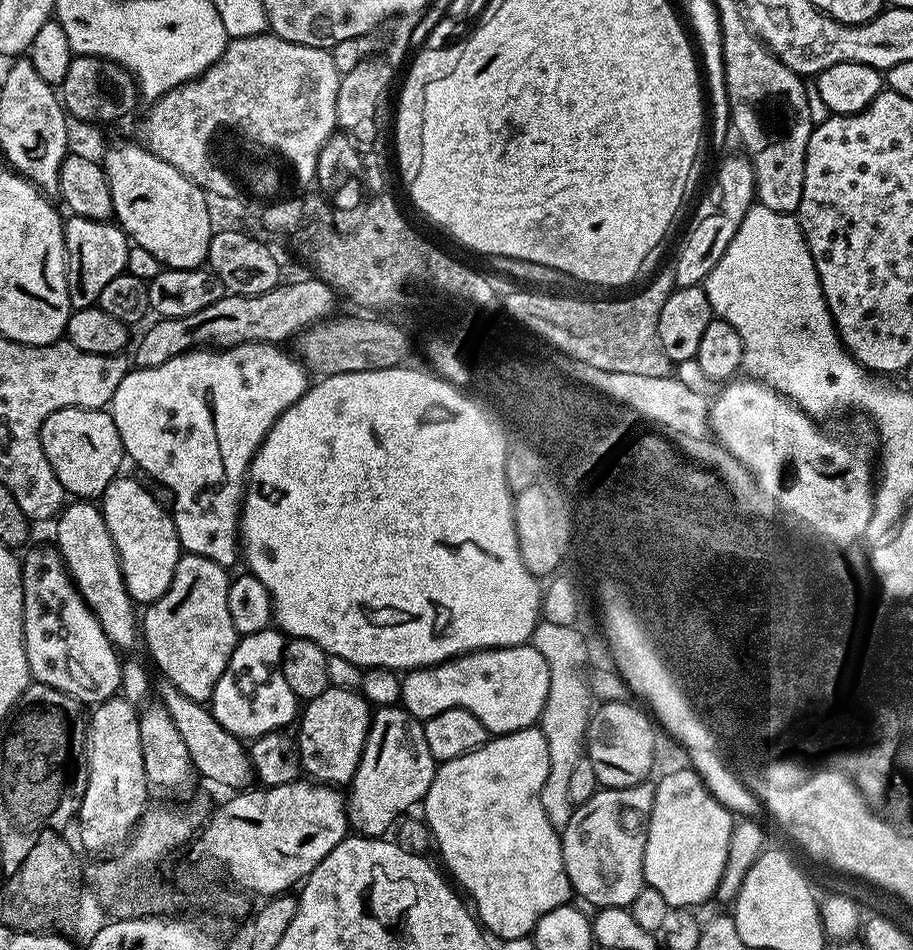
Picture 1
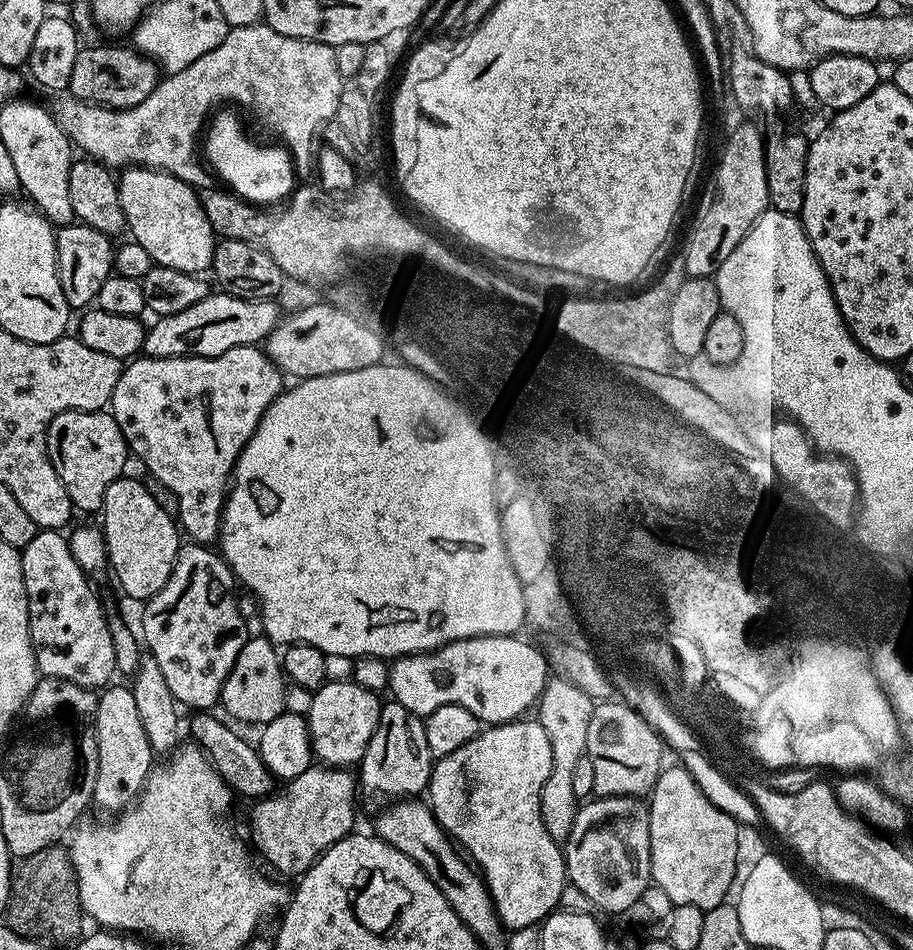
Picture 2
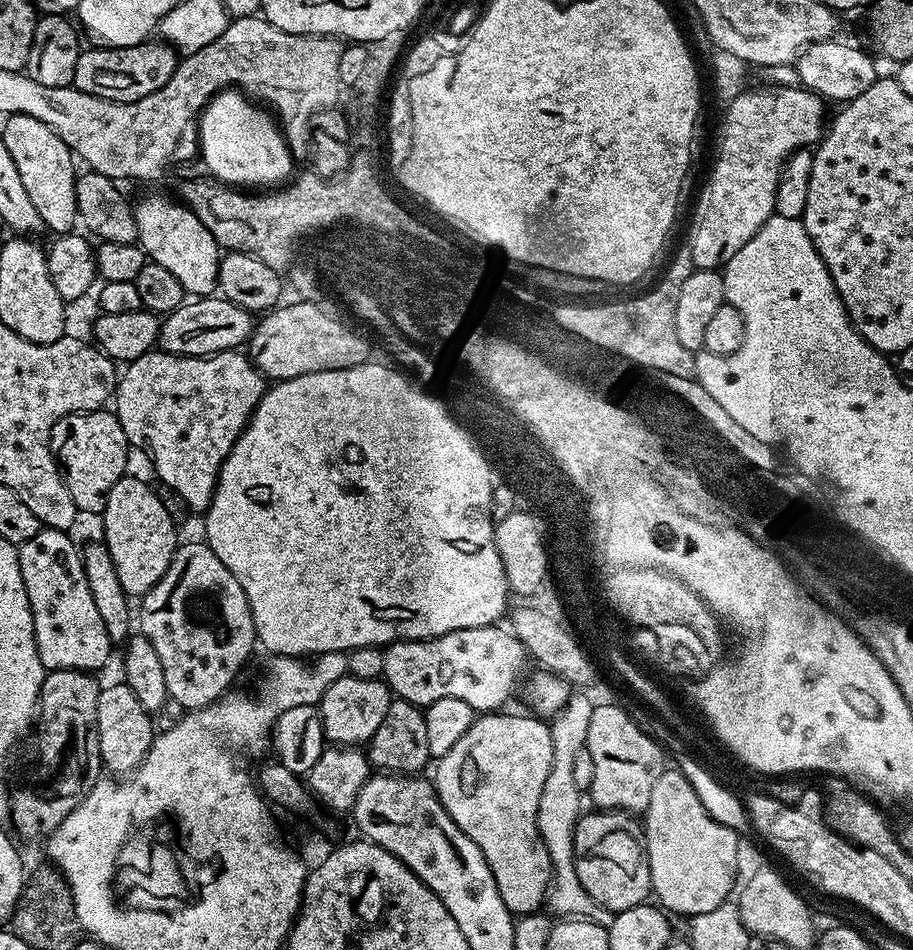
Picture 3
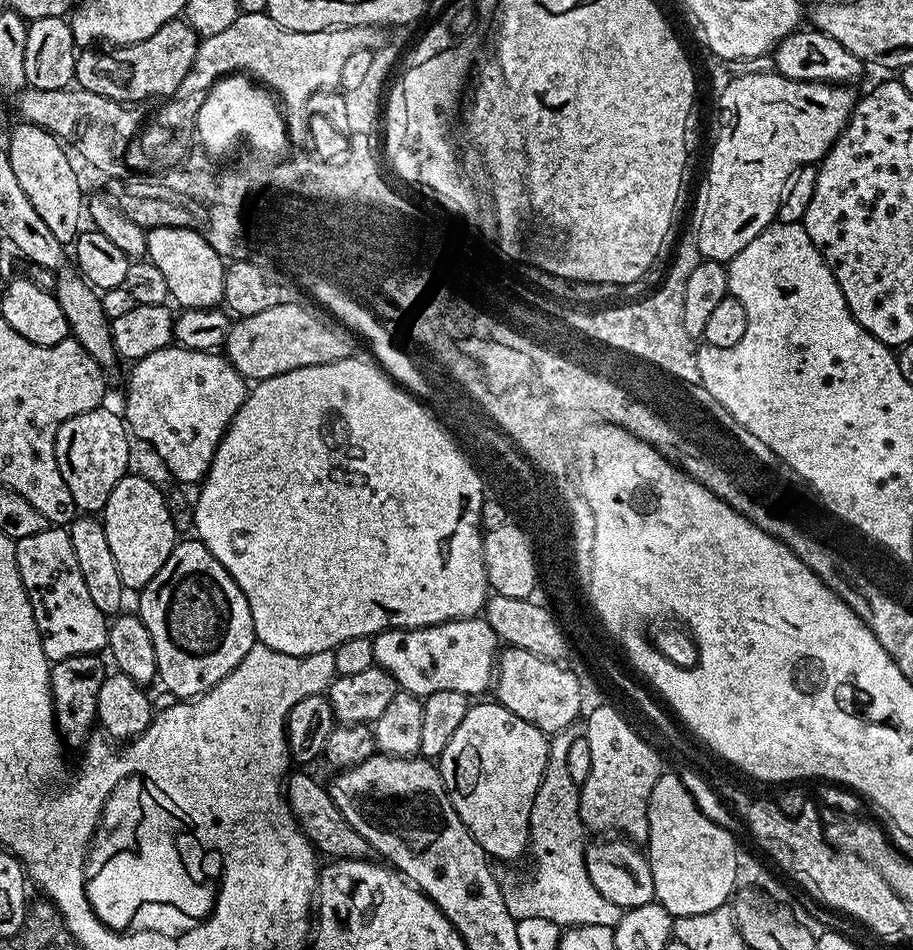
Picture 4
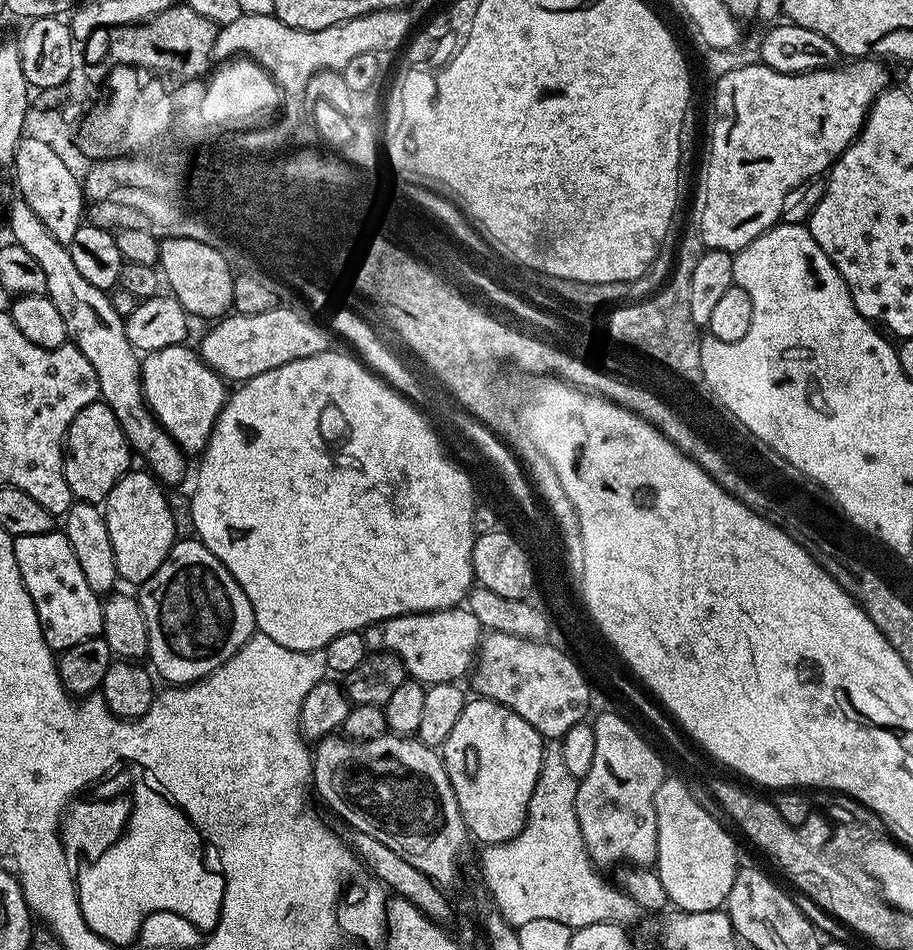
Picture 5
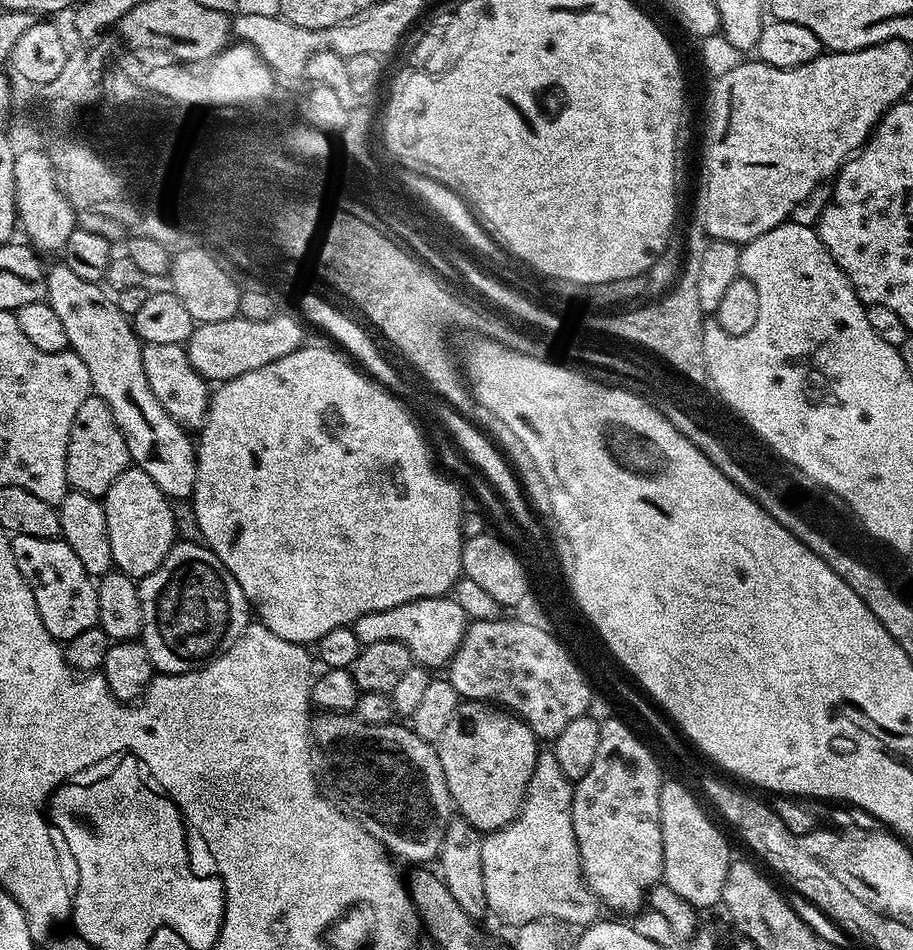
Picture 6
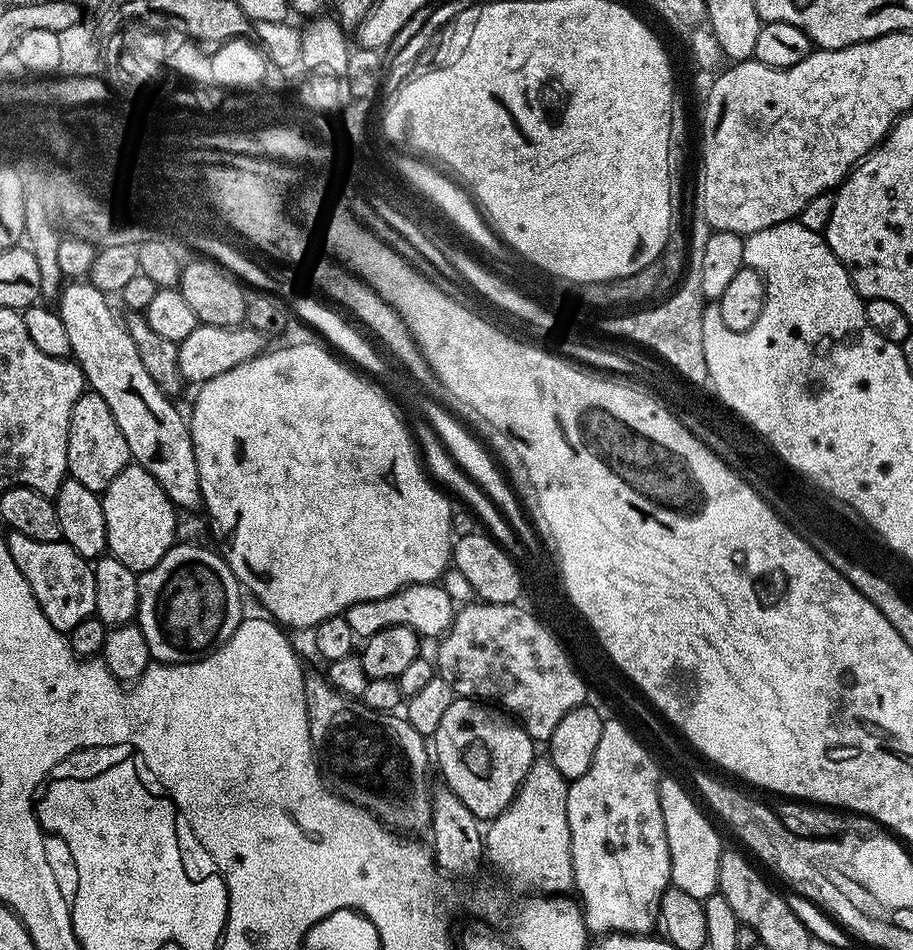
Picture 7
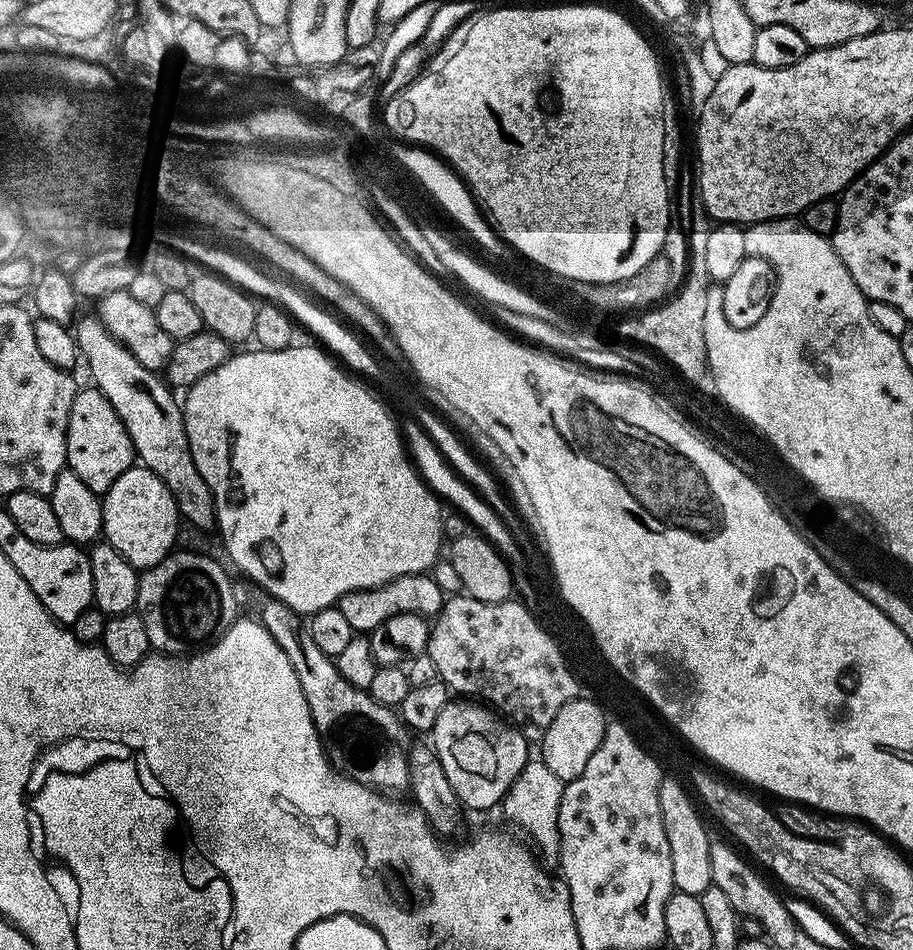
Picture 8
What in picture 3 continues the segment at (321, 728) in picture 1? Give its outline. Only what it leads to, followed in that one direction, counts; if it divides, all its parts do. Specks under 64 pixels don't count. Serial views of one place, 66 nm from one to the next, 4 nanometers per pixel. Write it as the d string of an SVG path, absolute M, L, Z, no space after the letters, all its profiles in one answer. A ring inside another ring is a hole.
M347 674L335 677L318 705L325 741L336 746L367 745L378 726L382 726L382 718L386 718L386 710L390 710L393 699L392 689L383 679L354 678Z

